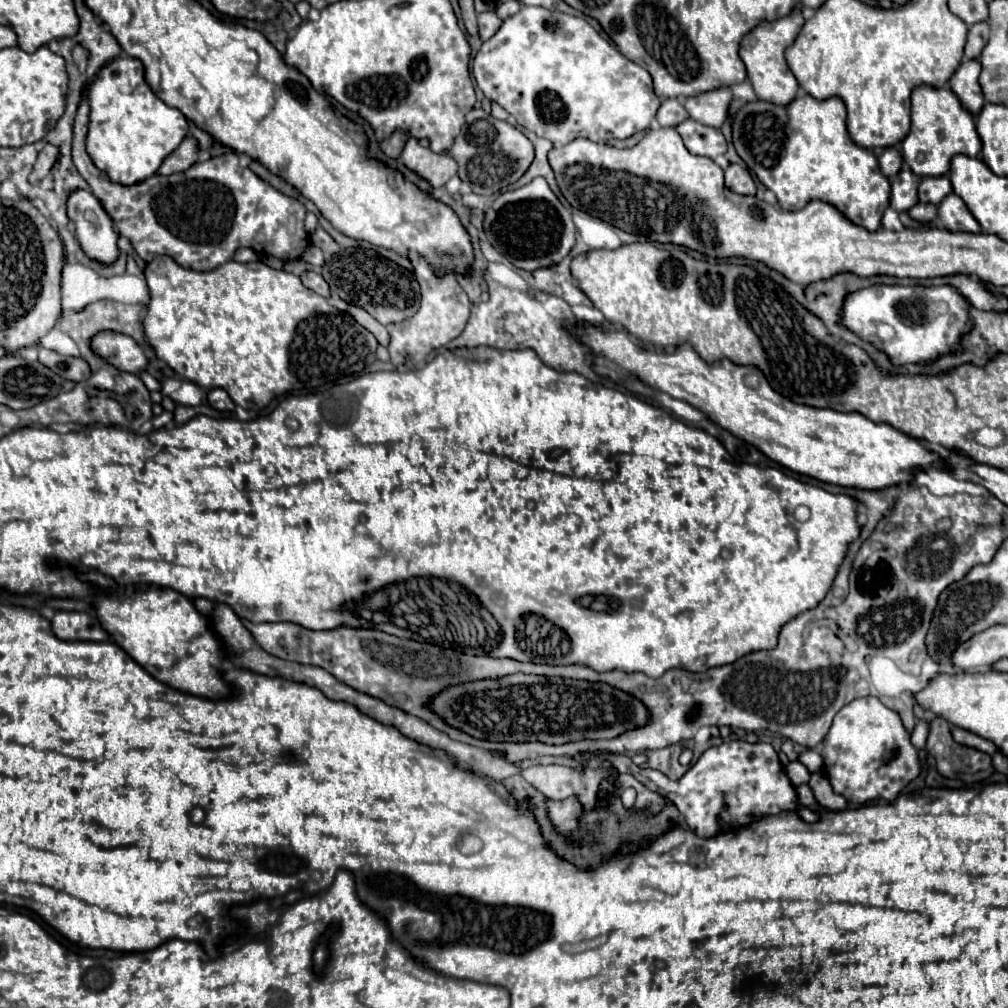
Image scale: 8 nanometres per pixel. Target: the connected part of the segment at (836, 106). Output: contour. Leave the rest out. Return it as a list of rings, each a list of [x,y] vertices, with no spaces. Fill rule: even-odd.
[[[806,94],[804,98],[792,100],[788,106],[778,106],[764,100],[748,102],[732,118],[732,144],[750,172],[754,172],[758,180],[776,194],[782,210],[802,210],[810,200],[824,200],[836,206],[854,224],[870,232],[880,228],[882,212],[888,208],[890,182],[886,176],[882,176],[876,156],[852,142],[846,130],[846,106],[842,98],[832,96],[826,100],[816,100]]]

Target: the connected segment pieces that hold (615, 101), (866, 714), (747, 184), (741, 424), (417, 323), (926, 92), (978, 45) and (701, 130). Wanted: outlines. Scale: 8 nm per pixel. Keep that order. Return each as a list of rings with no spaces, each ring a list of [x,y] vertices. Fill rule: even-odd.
[[[522,6],[518,14],[506,18],[500,30],[482,44],[472,60],[472,74],[478,88],[490,102],[500,104],[508,114],[516,118],[520,126],[550,140],[554,146],[564,146],[578,136],[594,142],[606,142],[612,138],[628,138],[634,132],[646,130],[660,106],[660,98],[652,90],[650,74],[630,62],[608,40],[604,40],[584,18],[562,14],[558,10],[546,10],[540,6]],[[542,92],[554,92],[564,104],[562,120],[546,120],[538,108],[538,96]]]
[[[874,696],[852,700],[834,716],[832,728],[822,742],[822,758],[834,792],[856,804],[874,802],[876,798],[894,802],[900,790],[920,772],[918,752],[900,716]]]
[[[730,164],[726,168],[726,186],[736,194],[744,194],[744,196],[754,196],[756,194],[754,178],[750,176],[748,168],[744,168],[740,164]]]
[[[586,324],[576,328],[576,336],[580,336],[596,356],[632,372],[650,388],[688,402],[712,422],[756,446],[770,460],[792,472],[828,484],[880,490],[886,486],[908,484],[916,468],[930,464],[944,468],[942,456],[926,450],[922,444],[888,424],[874,424],[858,412],[836,412],[796,404],[786,396],[780,396],[756,368],[732,364],[730,360],[708,364],[688,342],[678,344],[674,350],[656,352],[638,346],[626,330]],[[754,378],[758,378],[756,384],[752,382]]]
[[[424,256],[412,258],[412,266],[414,266],[414,274],[416,274],[416,280],[420,282],[420,292],[422,292],[420,310],[412,318],[398,322],[390,328],[390,344],[388,344],[392,364],[408,366],[408,370],[420,368],[432,350],[436,350],[436,348],[444,346],[448,340],[454,340],[456,336],[460,336],[460,332],[464,330],[464,326],[468,322],[470,306],[472,306],[468,300],[468,294],[458,286],[456,276],[452,272],[438,276],[436,270],[432,268],[432,264],[428,264],[428,260],[424,260]]]
[[[916,86],[912,90],[910,102],[911,126],[908,136],[902,140],[902,156],[912,172],[918,176],[942,176],[950,170],[952,156],[966,154],[974,158],[980,154],[982,144],[974,128],[974,116],[948,86]]]
[[[976,22],[970,30],[968,30],[968,40],[966,40],[966,48],[964,48],[964,56],[966,58],[978,58],[982,48],[986,46],[990,36],[988,24],[986,22]]]
[[[688,118],[676,126],[678,134],[684,140],[684,146],[690,154],[716,158],[726,152],[726,140],[718,128],[708,128],[704,124],[696,124],[696,120]]]

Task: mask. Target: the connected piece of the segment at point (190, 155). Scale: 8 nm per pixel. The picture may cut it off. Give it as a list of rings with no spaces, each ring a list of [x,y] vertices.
[[[184,138],[182,144],[164,160],[164,164],[158,168],[156,174],[170,176],[174,172],[188,170],[198,160],[198,142],[194,138]]]

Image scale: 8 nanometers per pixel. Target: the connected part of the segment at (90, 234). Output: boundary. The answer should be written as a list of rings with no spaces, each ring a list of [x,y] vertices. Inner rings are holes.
[[[90,190],[72,192],[68,196],[68,218],[76,224],[76,238],[82,250],[104,264],[110,264],[118,258],[118,234],[114,232],[112,218],[104,212],[104,206]]]

